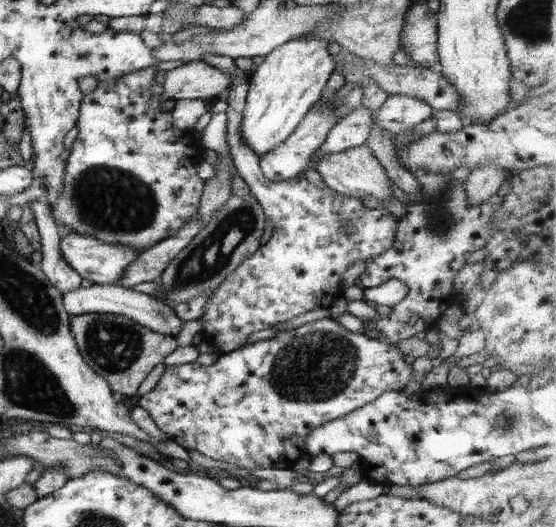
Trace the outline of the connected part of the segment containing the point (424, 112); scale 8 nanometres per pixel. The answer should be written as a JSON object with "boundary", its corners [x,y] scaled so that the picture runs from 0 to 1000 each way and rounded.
{"boundary":[[[703,178],[680,207],[676,231],[709,256],[705,269],[710,279],[727,279],[730,271],[755,262],[743,258],[741,241],[775,224],[777,214],[777,203],[748,184]]]}

